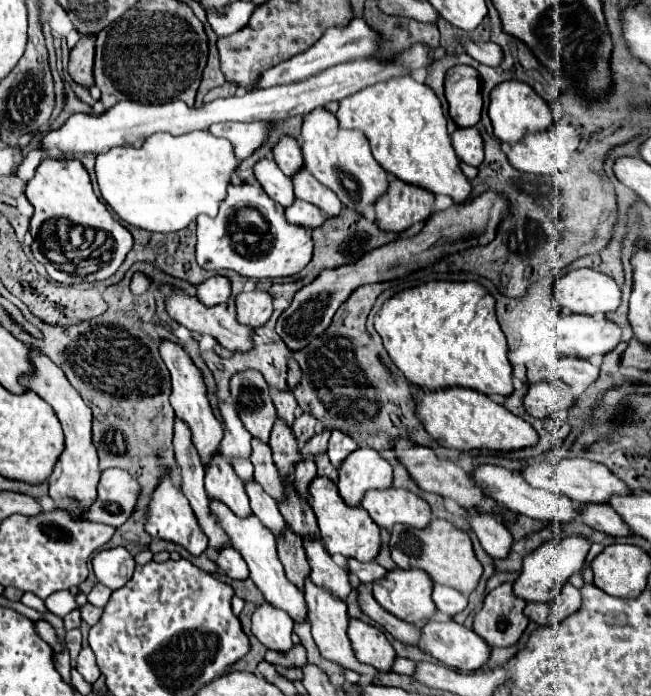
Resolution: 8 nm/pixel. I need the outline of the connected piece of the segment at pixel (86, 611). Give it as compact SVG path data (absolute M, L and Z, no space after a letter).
M83 605L81 609L81 619L85 621L85 623L89 623L89 625L95 625L99 619L101 619L101 613L103 613L103 609L99 609L99 607L93 607L93 605Z

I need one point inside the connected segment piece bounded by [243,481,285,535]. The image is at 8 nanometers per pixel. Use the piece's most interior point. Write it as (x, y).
(263, 506)

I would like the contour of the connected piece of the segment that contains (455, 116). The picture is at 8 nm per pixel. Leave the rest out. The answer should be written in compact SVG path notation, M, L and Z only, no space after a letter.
M455 65L449 69L445 75L445 99L455 125L461 129L473 127L483 109L477 71L469 65Z

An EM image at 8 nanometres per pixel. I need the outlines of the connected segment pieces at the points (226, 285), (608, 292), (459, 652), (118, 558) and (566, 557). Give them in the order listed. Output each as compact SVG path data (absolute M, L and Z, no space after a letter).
M213 275L197 287L197 299L207 307L227 303L229 295L231 295L231 283L227 277L221 275Z
M575 269L559 277L555 297L571 313L609 313L621 305L621 289L613 277L595 269Z
M453 619L447 621L427 621L421 629L421 639L417 647L423 653L439 659L459 671L477 671L489 659L489 645L479 639L473 629L467 629Z
M109 549L99 551L93 557L93 569L99 583L107 585L109 589L121 589L133 575L135 559L127 549Z
M577 535L577 537L567 537L561 543L545 543L537 551L533 551L529 557L523 559L523 573L519 579L513 583L513 595L527 601L527 603L551 603L555 597L559 597L563 585L569 581L573 573L577 573L587 557L591 543Z

